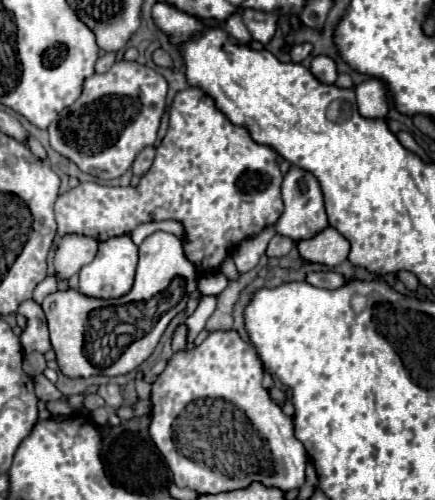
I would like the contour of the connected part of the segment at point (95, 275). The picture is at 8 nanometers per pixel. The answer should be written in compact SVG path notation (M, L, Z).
M117 236L99 242L99 252L95 260L83 266L79 272L79 292L93 298L119 298L127 294L127 290L133 286L135 266L137 266L137 246L129 236Z

